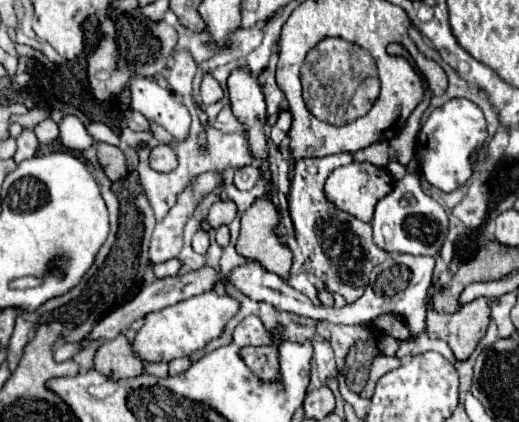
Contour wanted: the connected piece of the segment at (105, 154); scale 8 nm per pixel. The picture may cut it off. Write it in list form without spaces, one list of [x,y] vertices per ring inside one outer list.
[[[100,142],[100,144],[96,146],[96,152],[98,152],[100,166],[104,168],[104,174],[106,174],[110,180],[120,180],[120,178],[124,178],[124,176],[128,174],[128,172],[126,172],[126,160],[124,160],[124,154],[122,154],[120,148]]]

